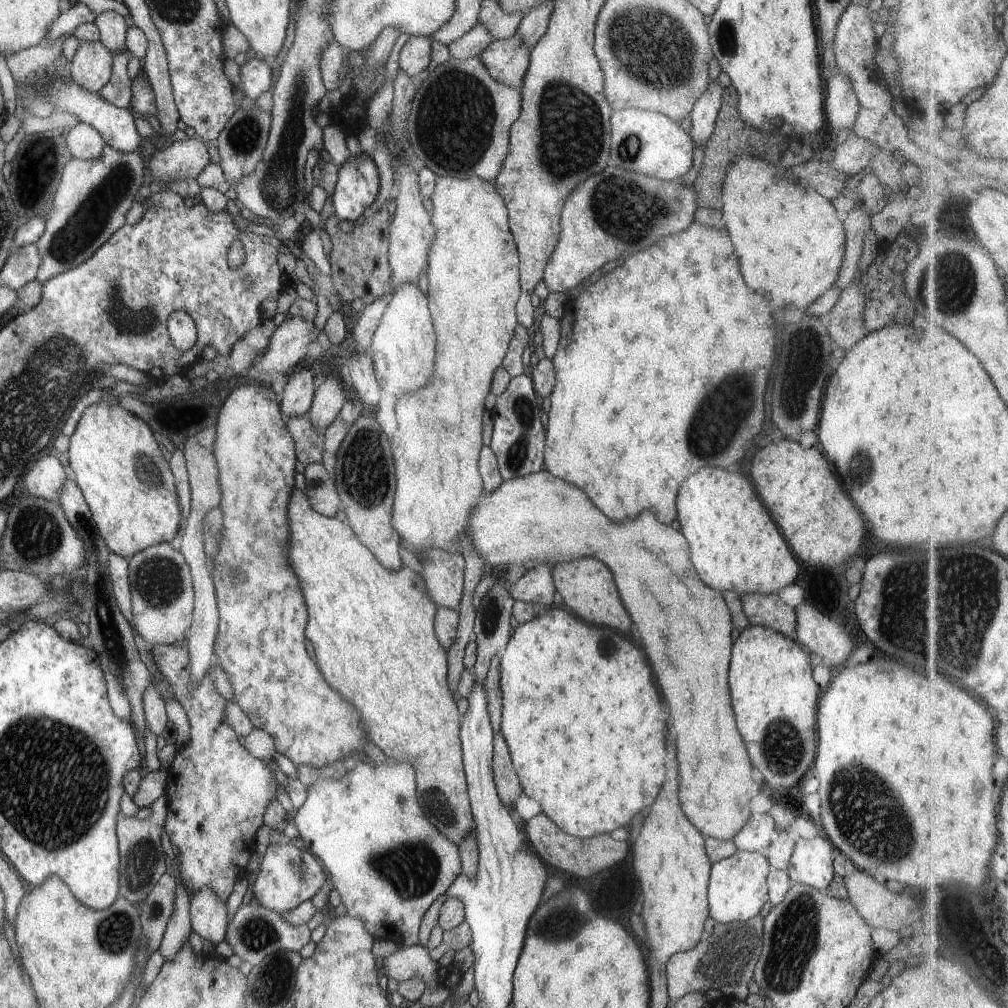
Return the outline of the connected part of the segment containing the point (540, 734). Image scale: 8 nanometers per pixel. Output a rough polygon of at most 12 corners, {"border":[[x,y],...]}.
{"border":[[546,608],[501,653],[523,794],[578,839],[653,802],[643,654]]}

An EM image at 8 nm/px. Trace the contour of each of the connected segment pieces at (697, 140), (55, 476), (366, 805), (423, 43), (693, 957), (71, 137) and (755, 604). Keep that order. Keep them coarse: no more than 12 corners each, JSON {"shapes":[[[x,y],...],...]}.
{"shapes":[[[709,81],[688,114],[695,148],[711,136],[722,88]],[[38,457],[21,476],[27,492],[59,502],[67,468],[58,457]],[[361,760],[289,816],[347,916],[419,945],[461,872],[414,768]],[[410,35],[399,52],[398,68],[415,76],[427,68],[428,37]],[[763,919],[715,923],[663,968],[668,1002],[743,1002]],[[84,122],[65,135],[72,158],[97,160],[105,146]],[[743,593],[749,625],[793,638],[795,611],[776,593]]]}

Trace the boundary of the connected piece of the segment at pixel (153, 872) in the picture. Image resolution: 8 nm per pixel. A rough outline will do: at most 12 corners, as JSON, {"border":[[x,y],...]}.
{"border":[[166,796],[116,819],[118,896],[140,904],[165,872]]}

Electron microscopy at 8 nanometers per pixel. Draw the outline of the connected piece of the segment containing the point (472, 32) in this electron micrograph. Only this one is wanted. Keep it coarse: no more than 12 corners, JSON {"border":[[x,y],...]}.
{"border":[[481,22],[448,44],[455,60],[481,54],[493,41]]}

